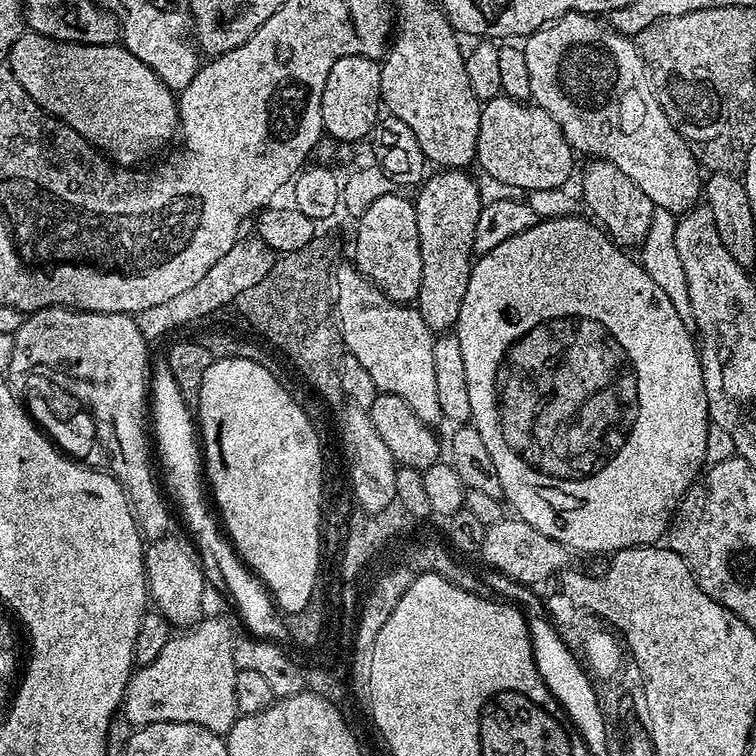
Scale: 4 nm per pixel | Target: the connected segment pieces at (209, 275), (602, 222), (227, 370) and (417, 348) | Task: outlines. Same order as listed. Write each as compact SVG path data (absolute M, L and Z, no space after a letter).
M259 238L237 240L233 248L226 250L226 254L222 254L222 258L218 258L218 262L214 262L214 266L210 266L210 270L206 270L206 275L202 279L194 282L194 286L190 286L190 290L182 290L182 294L170 298L170 302L150 306L150 310L139 313L138 323L145 340L159 341L165 333L165 328L200 316L200 313L208 312L209 309L216 308L216 305L221 308L229 307L242 294L242 290L250 290L250 286L254 286L254 282L262 282L262 278L266 278L266 274L270 274L277 259L277 253L273 252Z
M593 159L592 164L584 172L584 192L582 199L585 209L594 217L595 223L607 232L616 245L625 250L639 249L646 242L646 234L650 234L653 205L642 190L638 190L638 182L622 174L614 162Z
M222 357L213 359L210 366L206 366L206 374L202 378L202 386L198 398L194 401L194 416L198 421L198 439L202 445L202 459L206 473L206 484L210 489L211 499L218 509L219 519L226 529L226 535L232 541L240 554L240 559L263 580L264 585L272 594L272 599L279 611L291 614L302 610L312 596L317 595L316 575L320 572L320 554L322 555L322 538L316 532L316 492L320 492L320 457L314 455L314 426L300 416L300 408L280 392L276 385L277 379L270 374L270 370L260 366L257 362L247 361L242 357Z
M352 262L335 265L334 307L346 351L354 354L358 362L362 362L362 366L370 373L370 378L374 378L374 386L380 392L389 392L402 398L402 402L406 402L406 406L410 406L410 410L414 410L422 422L439 425L438 422L444 420L444 415L442 406L438 406L437 379L434 378L434 333L428 329L426 322L422 322L419 310L415 306L391 300L377 284L363 276Z

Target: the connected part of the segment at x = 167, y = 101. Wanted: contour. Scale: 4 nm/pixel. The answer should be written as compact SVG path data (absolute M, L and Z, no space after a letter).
M25 30L18 42L8 51L6 63L18 78L22 90L38 102L43 112L57 116L63 124L68 124L82 138L92 143L92 147L103 152L109 160L121 166L136 166L139 160L147 158L151 152L168 144L178 132L180 110L177 93L171 92L164 85L162 78L146 66L146 62L138 62L130 50L119 43L106 46L90 46L89 44L68 44L64 40L51 40L42 34Z

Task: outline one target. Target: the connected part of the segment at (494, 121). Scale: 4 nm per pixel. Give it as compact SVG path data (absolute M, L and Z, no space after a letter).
M503 94L483 101L475 159L479 171L509 186L518 186L525 194L534 190L554 190L569 183L572 156L574 149L566 142L558 122L535 103L512 100Z

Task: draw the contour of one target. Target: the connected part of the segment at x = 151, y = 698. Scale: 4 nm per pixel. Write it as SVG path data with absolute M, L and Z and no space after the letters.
M201 619L190 630L173 635L154 662L139 665L128 679L122 714L133 726L158 722L190 722L227 734L238 719L234 698L234 635L224 620Z

